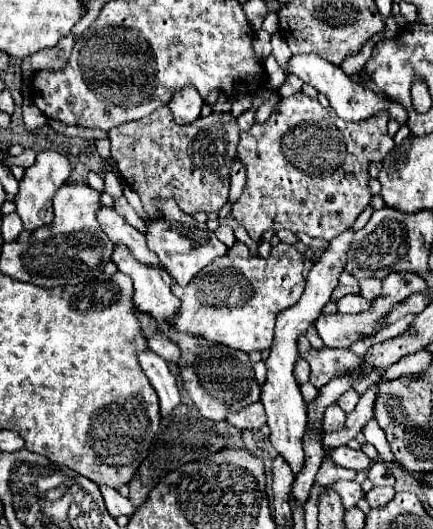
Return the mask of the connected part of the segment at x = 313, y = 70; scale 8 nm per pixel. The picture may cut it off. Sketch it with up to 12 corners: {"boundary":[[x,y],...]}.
{"boundary":[[315,54],[293,56],[289,74],[329,98],[339,118],[377,114],[407,124],[405,106],[351,82]]}

